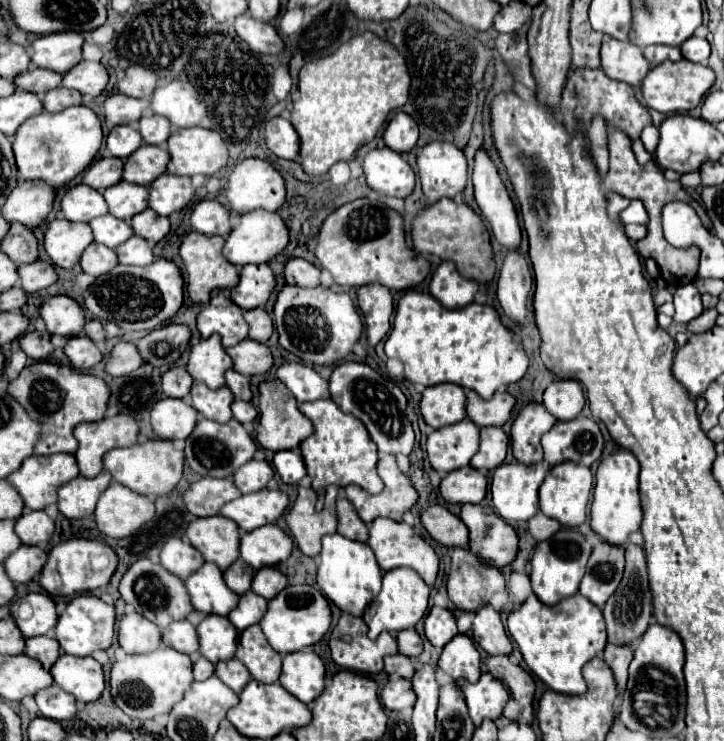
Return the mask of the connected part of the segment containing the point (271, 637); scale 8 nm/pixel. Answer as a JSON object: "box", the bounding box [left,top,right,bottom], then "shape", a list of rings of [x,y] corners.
{"box":[260,584,330,652],"shape":[[[288,584],[278,596],[274,596],[268,602],[268,610],[264,618],[260,620],[260,628],[268,640],[268,644],[280,652],[298,652],[306,646],[312,646],[322,640],[322,636],[330,628],[330,606],[328,600],[322,596],[322,592],[316,586],[306,586],[306,584]]]}

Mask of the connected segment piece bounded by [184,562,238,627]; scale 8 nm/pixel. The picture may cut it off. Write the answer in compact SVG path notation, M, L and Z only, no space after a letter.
M206 562L200 570L188 576L184 584L194 606L194 610L185 619L194 627L209 614L228 616L228 612L238 604L238 596L228 590L220 568L216 568L212 562Z

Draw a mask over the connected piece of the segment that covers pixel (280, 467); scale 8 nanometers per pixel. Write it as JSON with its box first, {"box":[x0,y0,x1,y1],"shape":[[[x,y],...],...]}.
{"box":[274,452,306,484],"shape":[[[276,452],[274,468],[280,474],[282,482],[286,482],[286,484],[298,484],[306,476],[304,460],[296,452]]]}

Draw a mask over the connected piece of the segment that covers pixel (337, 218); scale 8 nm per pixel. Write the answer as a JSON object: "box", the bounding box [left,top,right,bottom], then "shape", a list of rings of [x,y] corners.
{"box":[316,198,430,292],"shape":[[[368,198],[348,202],[324,220],[322,232],[318,234],[316,258],[340,288],[360,288],[364,284],[378,282],[392,292],[400,292],[420,284],[430,272],[428,260],[406,248],[402,216]]]}

